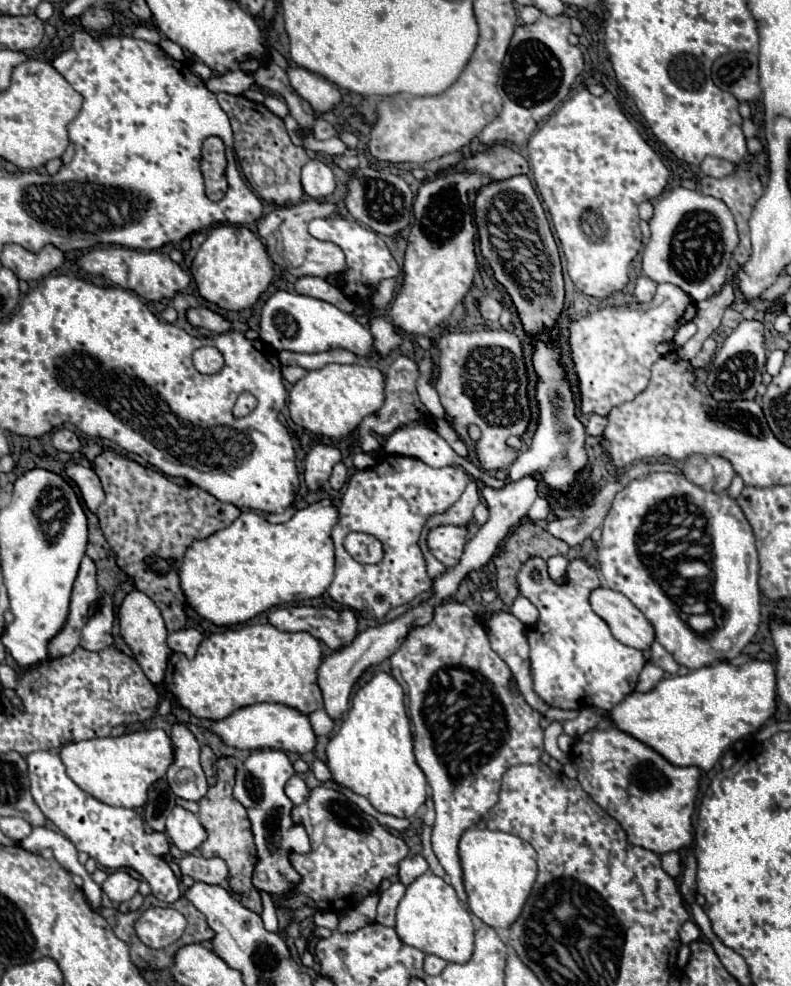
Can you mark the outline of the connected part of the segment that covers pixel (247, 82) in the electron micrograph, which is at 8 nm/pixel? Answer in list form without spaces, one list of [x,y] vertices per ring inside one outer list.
[[[235,70],[235,72],[229,72],[229,74],[223,74],[223,76],[211,76],[207,80],[207,88],[211,92],[225,92],[225,94],[241,95],[245,90],[253,88],[255,80],[251,74],[247,72],[241,72],[241,70]]]

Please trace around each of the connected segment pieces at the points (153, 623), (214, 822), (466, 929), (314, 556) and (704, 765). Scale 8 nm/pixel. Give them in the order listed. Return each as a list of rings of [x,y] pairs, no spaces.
[[[131,590],[123,598],[123,602],[119,606],[119,632],[121,632],[121,638],[133,650],[133,656],[139,662],[141,670],[145,672],[145,676],[153,684],[161,684],[165,668],[167,668],[167,660],[171,656],[171,650],[167,646],[167,628],[163,624],[161,612],[159,612],[155,602],[147,594],[143,594],[139,590]]]
[[[223,756],[217,760],[217,782],[215,786],[211,786],[205,794],[205,798],[201,798],[199,804],[199,820],[201,824],[207,828],[207,842],[201,844],[201,854],[211,858],[211,856],[219,856],[227,862],[229,866],[229,884],[231,890],[239,894],[239,900],[245,908],[261,914],[261,898],[259,892],[255,890],[255,886],[251,884],[251,876],[253,876],[253,866],[255,866],[255,846],[253,846],[253,832],[251,832],[251,822],[247,816],[245,806],[241,806],[241,802],[237,802],[233,798],[233,782],[235,782],[235,758],[231,756]]]
[[[425,872],[423,876],[419,876],[415,882],[407,886],[407,892],[397,906],[395,930],[405,944],[425,954],[439,956],[447,962],[463,964],[473,954],[475,928],[473,928],[469,912],[465,910],[465,904],[459,902],[451,884],[447,884],[443,878],[431,872]]]
[[[327,498],[297,510],[293,518],[283,524],[271,524],[255,512],[243,512],[225,530],[219,530],[217,534],[205,540],[195,540],[189,546],[183,558],[183,566],[179,570],[181,588],[187,596],[187,604],[195,608],[203,618],[211,620],[215,626],[231,626],[247,622],[273,606],[321,596],[333,580],[335,552],[333,552],[331,528],[337,524],[337,520],[339,510]]]
[[[751,660],[743,666],[733,666],[729,662],[715,662],[711,666],[703,666],[699,670],[689,672],[687,676],[671,676],[657,684],[653,692],[629,694],[621,704],[617,704],[609,718],[615,720],[615,726],[623,732],[629,732],[637,740],[645,742],[661,756],[665,756],[675,766],[697,766],[701,770],[711,770],[721,758],[723,750],[734,749],[739,755],[752,752],[744,749],[745,739],[765,726],[765,722],[775,714],[775,666],[767,660]]]

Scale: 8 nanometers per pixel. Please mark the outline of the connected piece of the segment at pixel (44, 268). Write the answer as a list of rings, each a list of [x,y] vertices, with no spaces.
[[[7,244],[1,254],[1,264],[17,274],[21,280],[41,280],[49,276],[53,270],[57,270],[65,260],[65,254],[49,244],[43,246],[39,252],[29,252],[19,244]]]

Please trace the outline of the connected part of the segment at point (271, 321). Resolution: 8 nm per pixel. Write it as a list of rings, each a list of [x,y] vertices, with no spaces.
[[[277,290],[263,304],[259,338],[279,352],[291,350],[309,354],[309,352],[325,352],[331,348],[345,348],[355,352],[357,356],[367,356],[373,350],[371,332],[365,326],[361,326],[351,314],[341,312],[329,302],[285,290]]]

